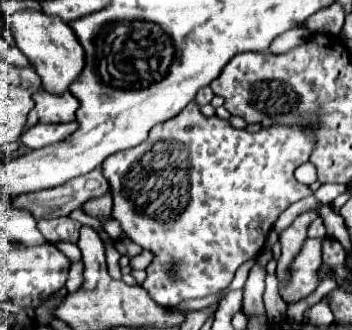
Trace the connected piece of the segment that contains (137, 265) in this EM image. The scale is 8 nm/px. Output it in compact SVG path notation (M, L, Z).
M144 249L140 255L131 258L129 264L133 270L145 270L151 263L151 260L153 260L153 257L151 252Z

